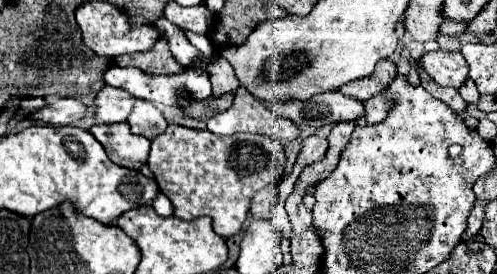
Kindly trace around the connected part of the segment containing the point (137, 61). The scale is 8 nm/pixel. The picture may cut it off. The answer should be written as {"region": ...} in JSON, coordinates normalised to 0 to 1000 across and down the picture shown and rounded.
{"region":[[[316,146],[316,161],[288,190],[288,197],[247,197],[227,212],[231,241],[247,248],[280,248],[292,270],[364,270],[372,263],[372,241],[352,226],[352,204],[344,197],[340,168],[332,146]]]}

